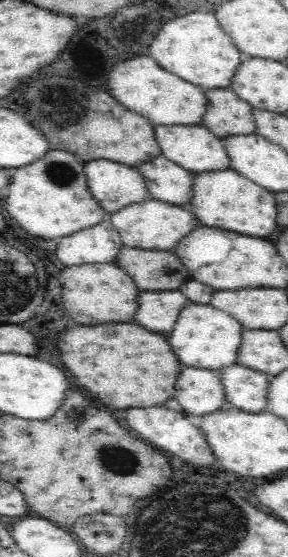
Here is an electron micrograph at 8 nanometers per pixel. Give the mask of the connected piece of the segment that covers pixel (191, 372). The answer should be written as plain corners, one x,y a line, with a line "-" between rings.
179,364
174,387
175,398
186,413
203,416
226,406
225,393
216,371

